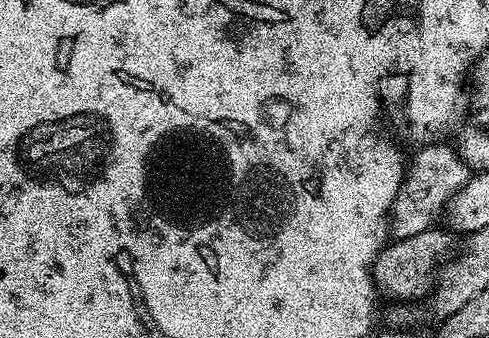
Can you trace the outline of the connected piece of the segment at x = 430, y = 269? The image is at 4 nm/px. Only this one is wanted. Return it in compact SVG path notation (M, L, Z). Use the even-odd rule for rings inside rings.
M433 228L426 232L418 232L414 236L396 238L389 241L376 257L372 265L372 281L376 283L377 291L388 298L396 298L397 303L412 304L420 298L425 299L433 289L434 279L444 265L446 259L453 253L453 235L447 229Z

